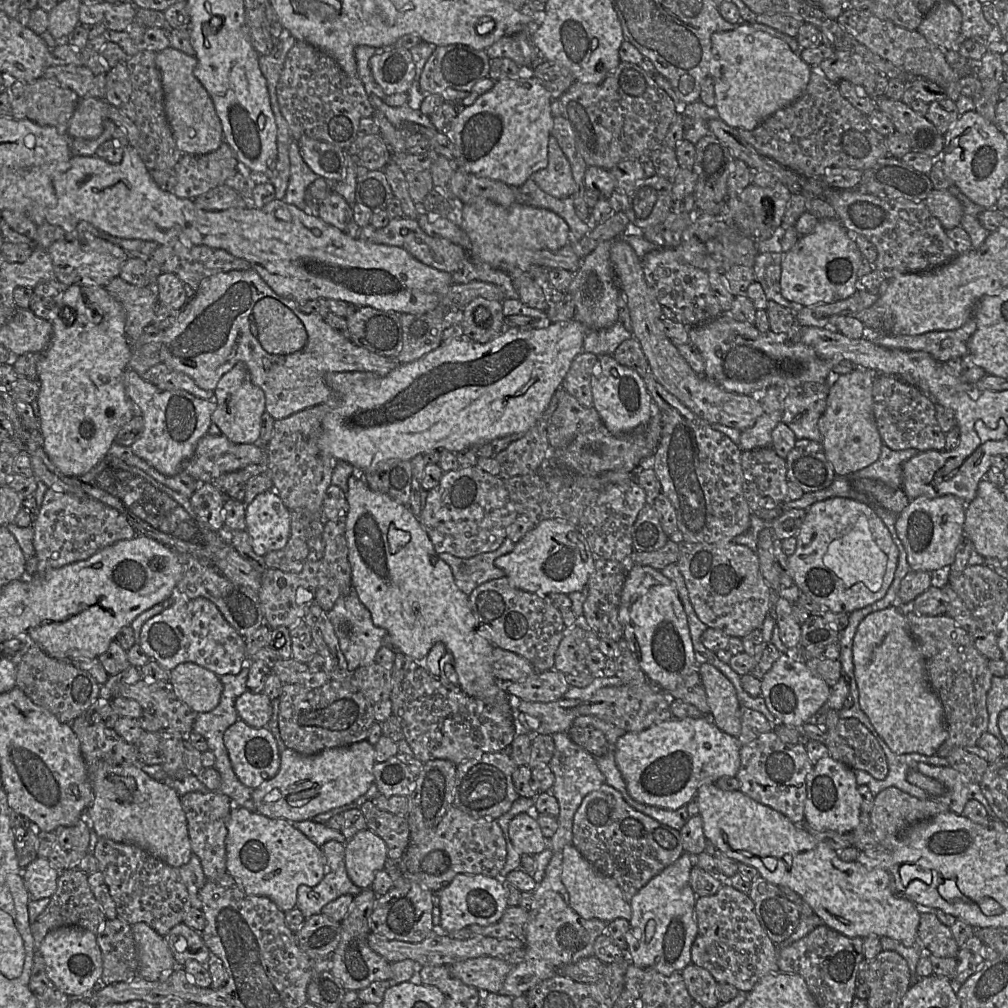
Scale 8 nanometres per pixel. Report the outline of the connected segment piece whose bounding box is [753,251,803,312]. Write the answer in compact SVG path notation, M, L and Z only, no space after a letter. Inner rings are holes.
M778 251L760 252L756 256L753 266L755 281L762 285L768 301L775 301L783 307L796 312L803 306L799 303L788 301L781 294L780 278L783 256L784 253Z

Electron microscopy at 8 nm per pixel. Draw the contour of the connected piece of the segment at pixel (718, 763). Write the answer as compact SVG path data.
M670 719L640 732L625 732L615 744L615 763L629 795L649 806L677 810L686 806L704 784L721 777L736 777L741 744L737 737L721 731L712 720Z

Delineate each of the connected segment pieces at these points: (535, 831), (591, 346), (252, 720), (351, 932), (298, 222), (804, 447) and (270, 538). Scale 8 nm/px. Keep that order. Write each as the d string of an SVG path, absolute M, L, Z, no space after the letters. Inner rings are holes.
M524 812L509 823L508 834L514 848L522 854L536 855L549 847L536 820L539 813Z
M616 321L607 328L588 330L584 337L583 350L597 356L613 355L620 343L632 337L632 333Z
M244 692L236 699L235 708L239 719L255 728L267 727L272 716L272 702L263 692Z
M370 888L363 889L353 897L349 911L341 922L341 940L331 956L330 972L341 982L346 991L357 992L373 982L390 980L390 963L368 945L368 936L371 933L369 919L376 899L377 895Z
M131 146L124 148L123 158L118 164L111 164L97 156L72 156L64 165L64 171L54 173L52 183L56 196L56 204L45 215L45 222L51 225L59 226L65 231L76 232L76 227L80 222L87 222L99 230L118 238L137 239L143 242L155 242L158 246L168 244L172 241L181 241L183 244L205 245L211 248L222 249L237 258L248 261L251 269L254 270L275 293L282 297L292 299L297 303L317 298L324 298L329 300L344 301L355 306L368 306L377 310L394 312L399 315L422 315L435 309L439 304L441 297L453 284L452 278L448 273L423 264L403 248L377 243L366 243L359 238L352 238L345 234L344 231L325 223L318 216L306 213L296 206L286 203L284 200L274 199L263 207L255 207L249 203L245 207L230 208L222 211L202 210L196 206L194 200L179 198L174 193L161 189L151 177L137 149Z
M797 439L785 462L787 480L796 484L804 493L823 490L836 477L822 443L817 441Z
M275 490L258 494L245 507L246 532L254 552L262 557L285 547L290 536L290 512Z

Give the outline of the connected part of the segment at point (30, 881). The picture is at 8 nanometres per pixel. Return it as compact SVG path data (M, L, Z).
M37 857L22 870L25 888L32 900L51 898L58 884L58 871L47 858Z

